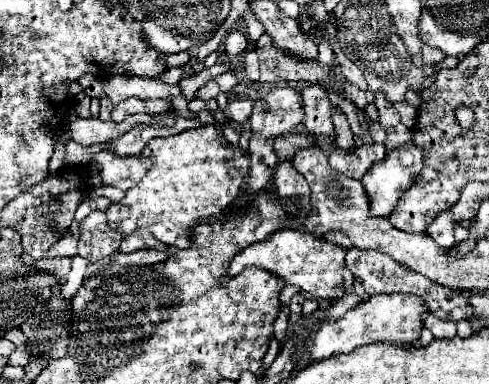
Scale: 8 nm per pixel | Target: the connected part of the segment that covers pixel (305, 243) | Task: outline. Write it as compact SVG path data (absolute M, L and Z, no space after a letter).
M287 228L287 230L275 232L265 242L251 244L243 252L239 252L233 258L227 276L235 276L243 268L249 268L249 266L259 266L259 268L265 268L265 270L277 274L285 284L295 284L301 290L313 294L315 298L335 300L335 298L341 298L345 294L345 288L343 288L345 254L347 254L347 250L337 246L337 244L331 244L323 238L309 234L309 232Z

